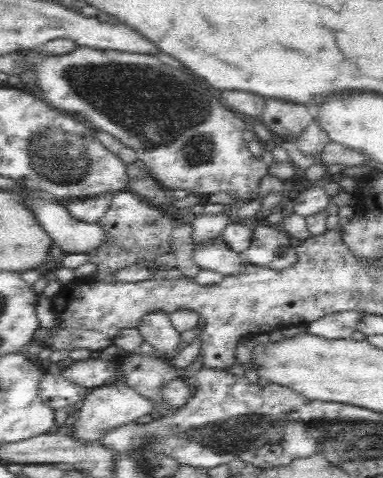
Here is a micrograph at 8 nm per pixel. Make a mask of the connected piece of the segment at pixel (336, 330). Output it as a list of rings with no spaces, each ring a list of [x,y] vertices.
[[[349,309],[340,311],[330,318],[317,320],[304,326],[304,331],[325,339],[349,339],[358,330],[358,323],[367,313]]]

